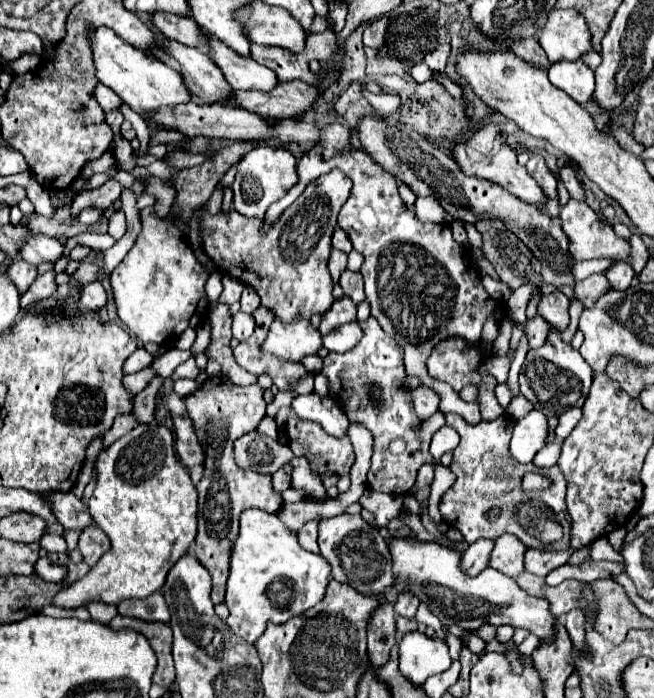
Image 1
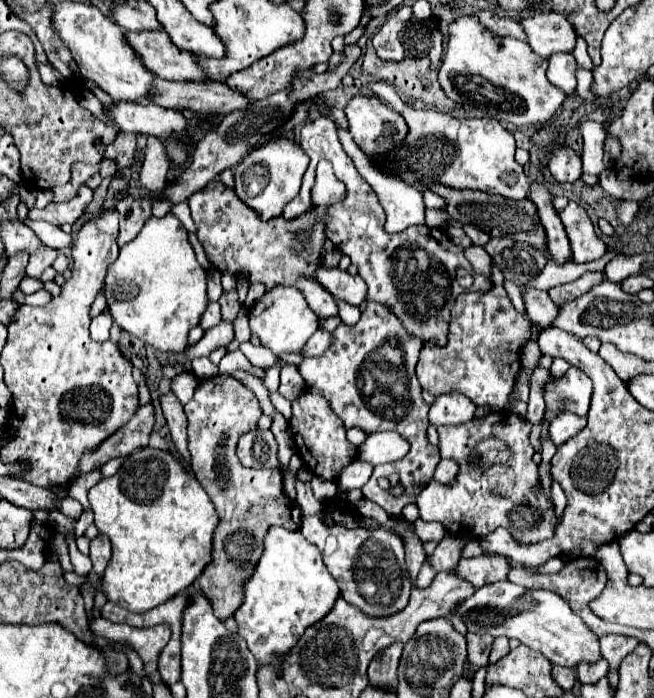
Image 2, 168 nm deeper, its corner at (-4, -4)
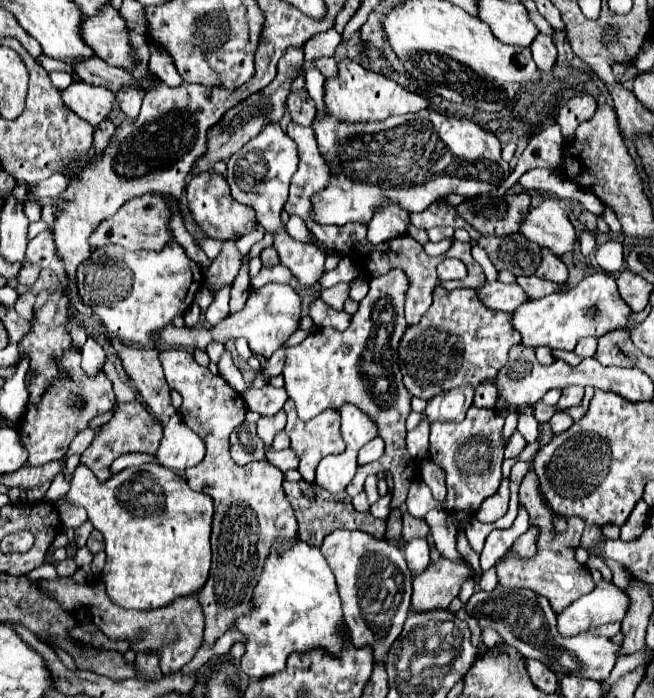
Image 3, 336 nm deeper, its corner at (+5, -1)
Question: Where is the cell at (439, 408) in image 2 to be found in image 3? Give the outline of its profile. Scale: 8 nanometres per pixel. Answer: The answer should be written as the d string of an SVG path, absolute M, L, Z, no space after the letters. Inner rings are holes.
M458 387L428 401L428 421L462 421L474 399L474 387Z

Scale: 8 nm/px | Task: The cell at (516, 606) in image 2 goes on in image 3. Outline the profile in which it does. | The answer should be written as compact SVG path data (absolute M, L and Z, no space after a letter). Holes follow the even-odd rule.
M500 585L490 593L476 591L476 595L472 595L466 603L466 611L470 617L478 619L480 627L492 625L508 645L516 647L520 655L524 655L524 659L538 659L544 665L550 665L550 669L560 677L580 675L594 681L606 681L620 655L620 643L592 635L590 631L570 639L560 637L556 631L556 613L552 611L548 599L538 597L534 591L514 589L512 595L510 589Z

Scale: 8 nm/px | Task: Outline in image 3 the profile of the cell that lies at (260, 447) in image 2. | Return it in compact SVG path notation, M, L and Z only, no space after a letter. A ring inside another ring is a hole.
M242 423L230 433L230 455L236 465L264 459L264 443L256 435L254 423Z

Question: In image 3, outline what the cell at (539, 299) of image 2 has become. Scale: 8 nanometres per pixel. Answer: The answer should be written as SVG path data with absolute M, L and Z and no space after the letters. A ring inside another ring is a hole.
M486 281L482 287L476 289L480 301L492 309L492 311L506 311L506 313L512 313L520 303L526 301L526 295L524 291L516 285L516 283L510 283L510 285L504 285L500 281Z

